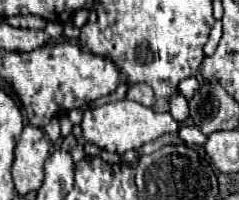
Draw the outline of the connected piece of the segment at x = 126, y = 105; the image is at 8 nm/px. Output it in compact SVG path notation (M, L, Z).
M125 98L125 100L103 104L103 106L93 108L93 110L85 110L83 120L81 120L81 128L83 128L85 140L89 140L89 142L93 142L99 148L105 148L109 152L125 154L127 150L137 150L143 144L153 142L167 132L175 134L179 130L179 124L171 118L169 112L157 114L153 108L141 106L139 102Z

